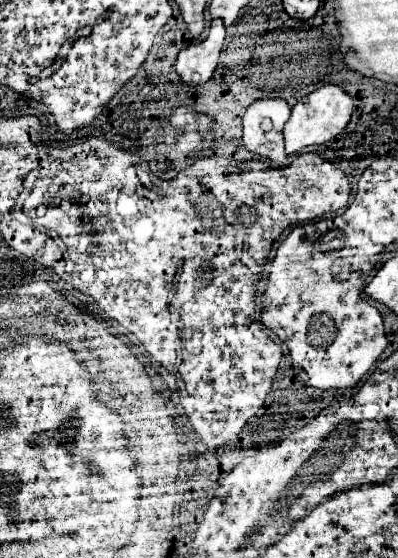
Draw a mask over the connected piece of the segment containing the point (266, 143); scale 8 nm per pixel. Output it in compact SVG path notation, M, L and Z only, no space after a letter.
M283 98L255 100L243 116L243 144L249 152L283 166L287 152L283 144L283 126L291 106Z

